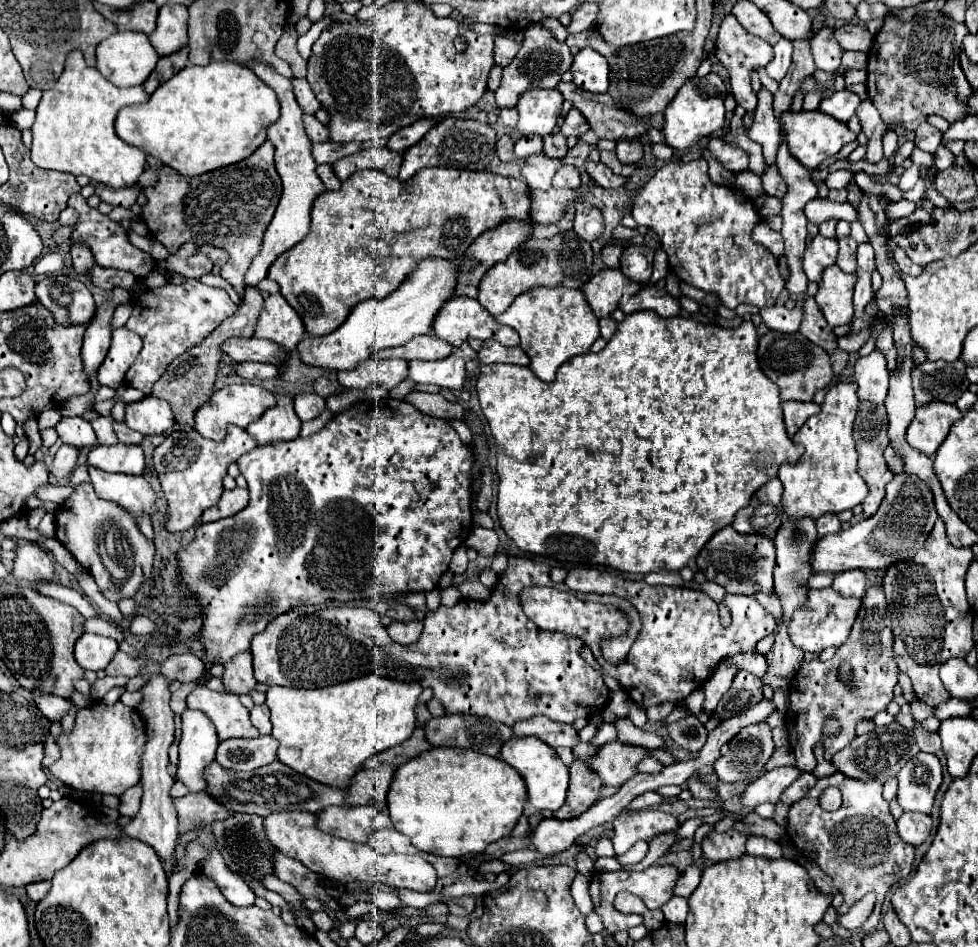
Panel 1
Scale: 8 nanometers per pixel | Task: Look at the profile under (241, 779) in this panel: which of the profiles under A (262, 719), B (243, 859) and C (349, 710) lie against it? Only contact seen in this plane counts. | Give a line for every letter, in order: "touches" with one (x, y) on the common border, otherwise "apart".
A: apart
B: touches (248, 813)
C: touches (308, 776)

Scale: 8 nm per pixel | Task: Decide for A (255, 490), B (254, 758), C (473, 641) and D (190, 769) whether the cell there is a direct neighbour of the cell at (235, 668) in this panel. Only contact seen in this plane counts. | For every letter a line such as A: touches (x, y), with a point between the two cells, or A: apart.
A: touches (236, 655)
B: apart
C: touches (252, 666)
D: apart

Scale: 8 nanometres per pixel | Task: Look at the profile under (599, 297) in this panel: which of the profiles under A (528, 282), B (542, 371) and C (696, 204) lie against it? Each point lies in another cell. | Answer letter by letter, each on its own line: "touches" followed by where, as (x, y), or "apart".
A: touches (588, 280)
B: touches (589, 305)
C: apart

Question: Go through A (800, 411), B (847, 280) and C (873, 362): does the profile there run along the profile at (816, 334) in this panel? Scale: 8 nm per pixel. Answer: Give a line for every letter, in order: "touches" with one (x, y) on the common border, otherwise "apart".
A: apart
B: touches (822, 313)
C: apart

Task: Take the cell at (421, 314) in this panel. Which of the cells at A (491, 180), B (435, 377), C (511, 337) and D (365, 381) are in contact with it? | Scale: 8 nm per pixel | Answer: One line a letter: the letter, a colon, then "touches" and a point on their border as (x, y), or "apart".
A: touches (385, 296)
B: apart
C: touches (439, 311)
D: touches (355, 366)

